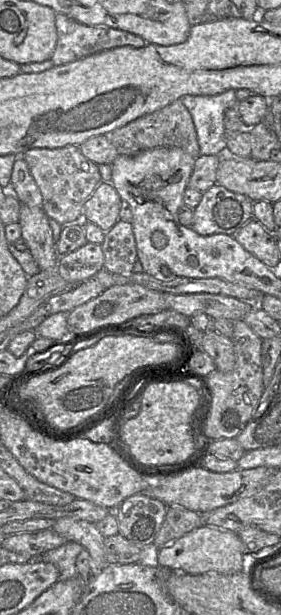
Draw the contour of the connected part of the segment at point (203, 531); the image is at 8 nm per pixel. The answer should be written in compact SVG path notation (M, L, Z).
M202 525L168 545L158 549L159 567L191 575L207 572L233 574L243 570L243 545L237 533L217 526Z

